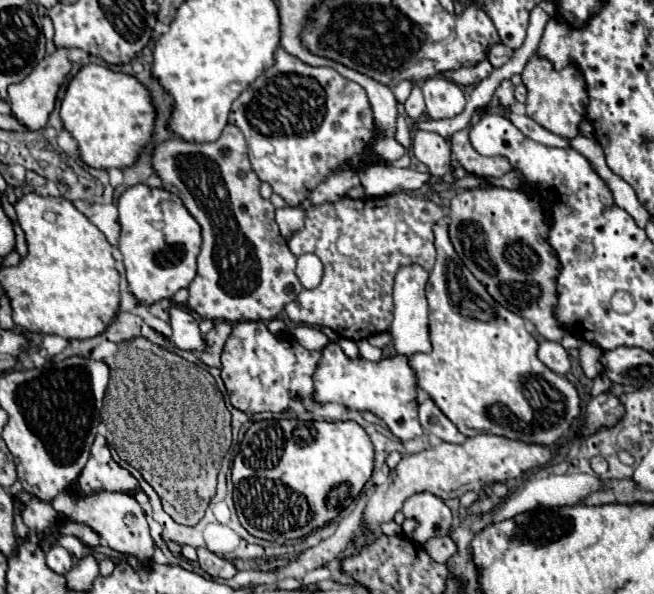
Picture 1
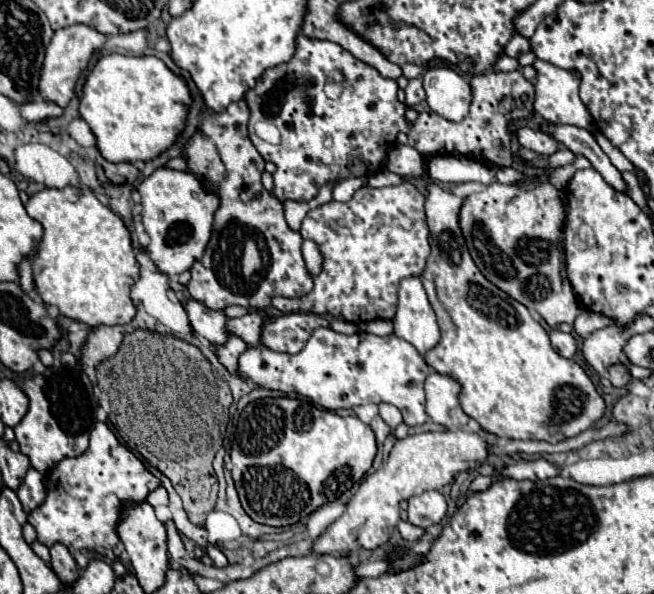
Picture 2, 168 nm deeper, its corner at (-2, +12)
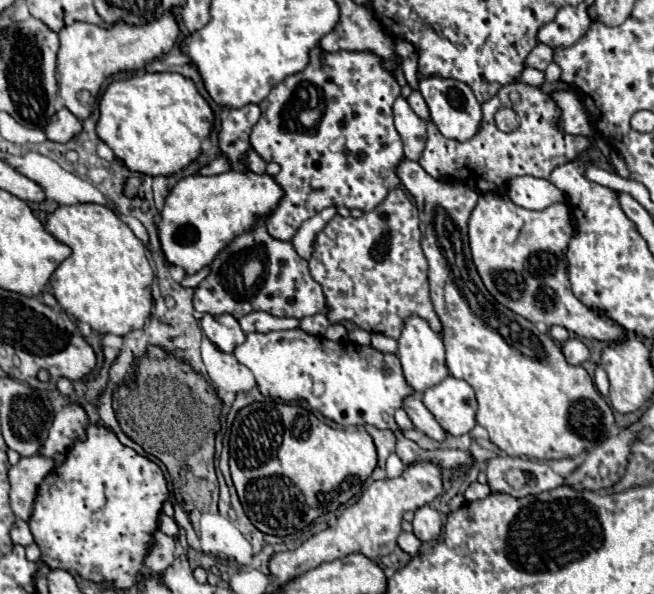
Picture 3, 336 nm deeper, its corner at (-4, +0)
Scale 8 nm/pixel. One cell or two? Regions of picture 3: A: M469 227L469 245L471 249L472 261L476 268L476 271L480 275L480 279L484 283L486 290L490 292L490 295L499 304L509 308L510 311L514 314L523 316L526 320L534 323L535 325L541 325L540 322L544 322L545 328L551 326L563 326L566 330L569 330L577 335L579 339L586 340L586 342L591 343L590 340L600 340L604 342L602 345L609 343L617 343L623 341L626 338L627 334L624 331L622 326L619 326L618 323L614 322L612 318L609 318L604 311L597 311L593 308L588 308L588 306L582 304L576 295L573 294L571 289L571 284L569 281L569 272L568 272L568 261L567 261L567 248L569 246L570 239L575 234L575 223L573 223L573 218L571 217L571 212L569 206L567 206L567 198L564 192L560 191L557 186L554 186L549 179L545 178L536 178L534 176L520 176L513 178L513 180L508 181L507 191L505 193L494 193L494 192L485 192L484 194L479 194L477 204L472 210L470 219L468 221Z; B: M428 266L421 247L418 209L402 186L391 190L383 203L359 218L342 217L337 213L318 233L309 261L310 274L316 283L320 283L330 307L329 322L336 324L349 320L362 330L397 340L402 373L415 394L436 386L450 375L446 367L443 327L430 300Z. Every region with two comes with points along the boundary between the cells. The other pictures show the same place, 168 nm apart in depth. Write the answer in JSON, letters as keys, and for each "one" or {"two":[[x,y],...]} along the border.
{"A":{"two":[[504,194],[517,205],[528,209],[539,210],[552,203],[566,203]]},"B":{"two":[[442,337],[423,319],[413,315],[404,323],[397,341]]}}

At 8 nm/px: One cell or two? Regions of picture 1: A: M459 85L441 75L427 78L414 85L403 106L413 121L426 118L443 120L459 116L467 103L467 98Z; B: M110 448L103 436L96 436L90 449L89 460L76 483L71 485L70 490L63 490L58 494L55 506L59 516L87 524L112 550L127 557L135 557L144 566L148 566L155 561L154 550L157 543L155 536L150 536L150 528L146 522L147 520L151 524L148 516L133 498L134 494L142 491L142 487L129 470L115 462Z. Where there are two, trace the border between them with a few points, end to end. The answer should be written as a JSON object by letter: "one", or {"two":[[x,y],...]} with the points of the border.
{"A":{"two":[[420,83],[423,99],[425,115]]},"B":{"two":[[69,490],[77,494],[93,494],[98,491],[120,491],[132,497]]}}

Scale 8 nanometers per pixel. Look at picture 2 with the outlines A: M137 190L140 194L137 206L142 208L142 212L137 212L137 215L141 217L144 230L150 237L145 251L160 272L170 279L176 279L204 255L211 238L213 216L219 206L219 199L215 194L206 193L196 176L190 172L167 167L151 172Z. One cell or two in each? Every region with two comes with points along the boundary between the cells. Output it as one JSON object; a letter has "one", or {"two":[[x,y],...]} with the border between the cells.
{"A":"one"}

